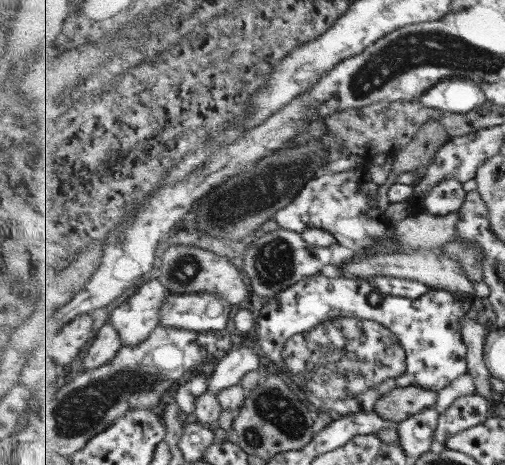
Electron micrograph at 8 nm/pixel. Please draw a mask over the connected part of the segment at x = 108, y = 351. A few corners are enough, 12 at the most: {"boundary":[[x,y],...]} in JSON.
{"boundary":[[108,319],[82,359],[84,371],[109,363],[123,337]]}

